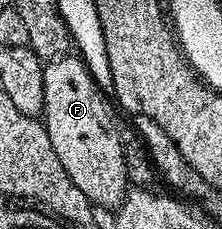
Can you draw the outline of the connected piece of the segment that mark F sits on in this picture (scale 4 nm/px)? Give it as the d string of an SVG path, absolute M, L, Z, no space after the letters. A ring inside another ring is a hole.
M68 54L52 60L43 70L43 111L47 116L45 127L49 134L49 142L53 142L53 150L57 150L57 158L61 158L61 166L65 166L65 174L73 178L73 186L91 200L92 205L101 208L118 209L127 197L127 160L123 157L123 144L119 141L119 132L111 121L109 113L103 109L105 96L91 77L90 71L78 55Z

